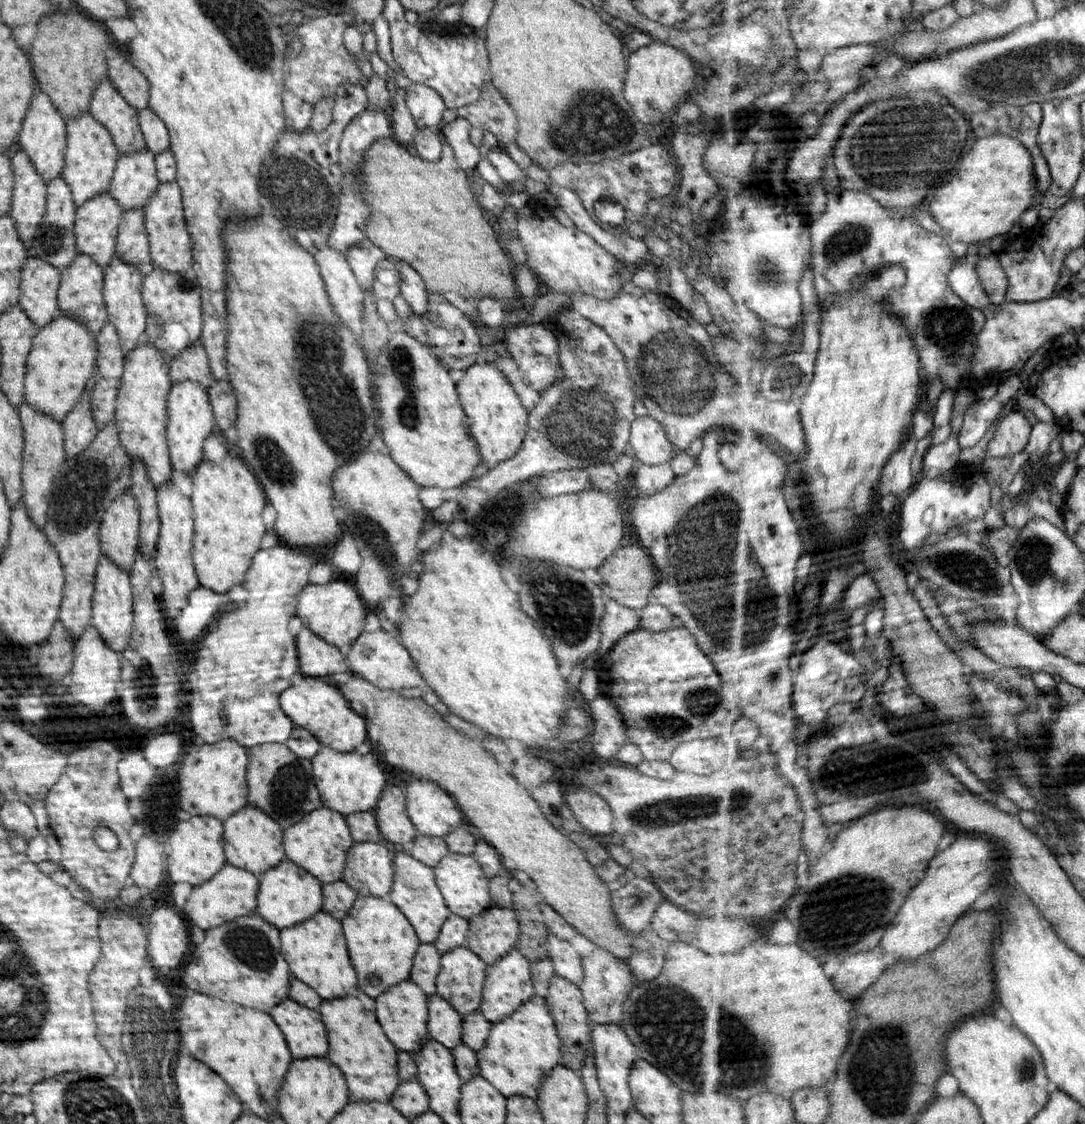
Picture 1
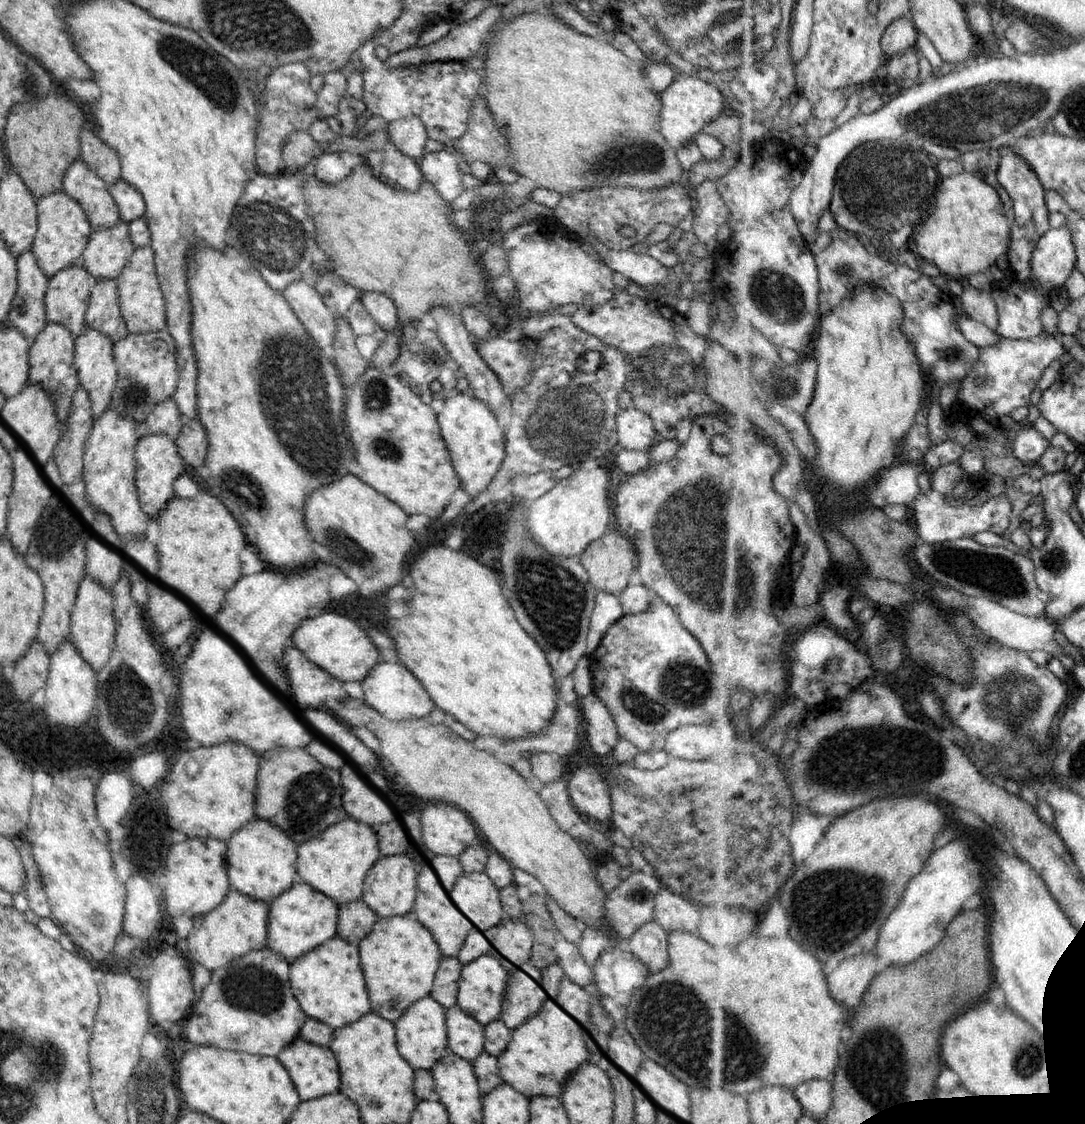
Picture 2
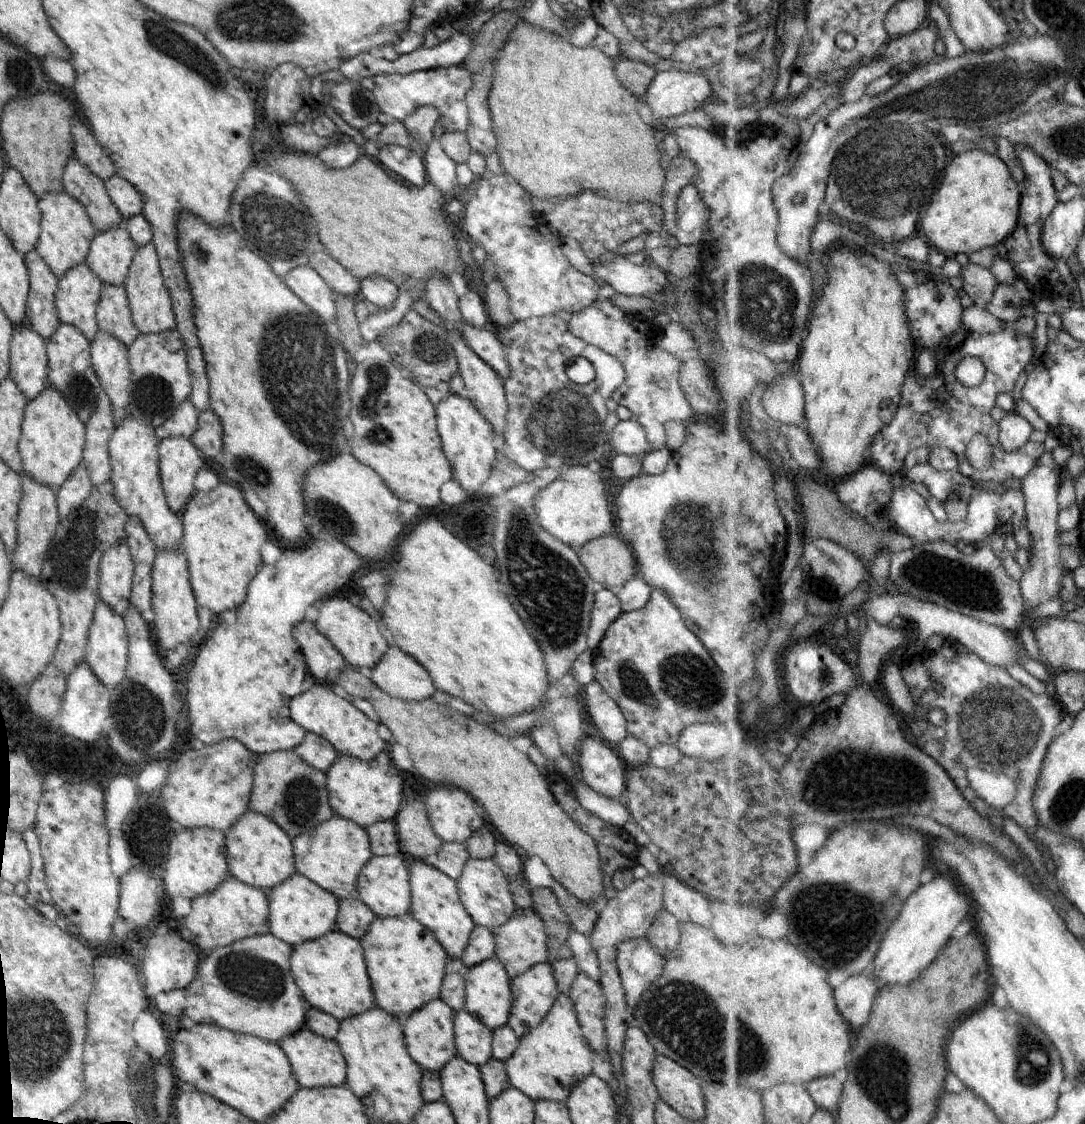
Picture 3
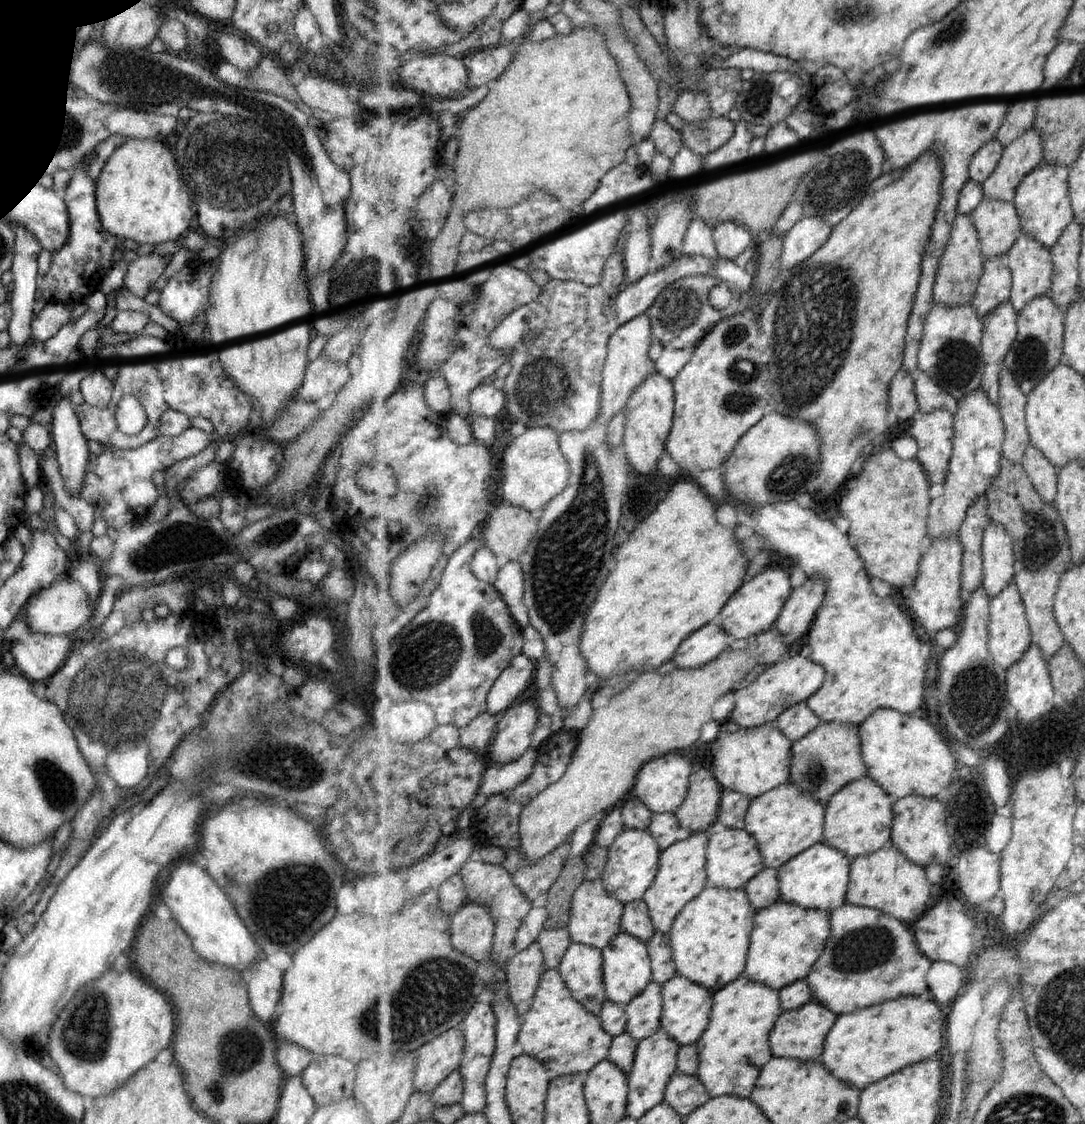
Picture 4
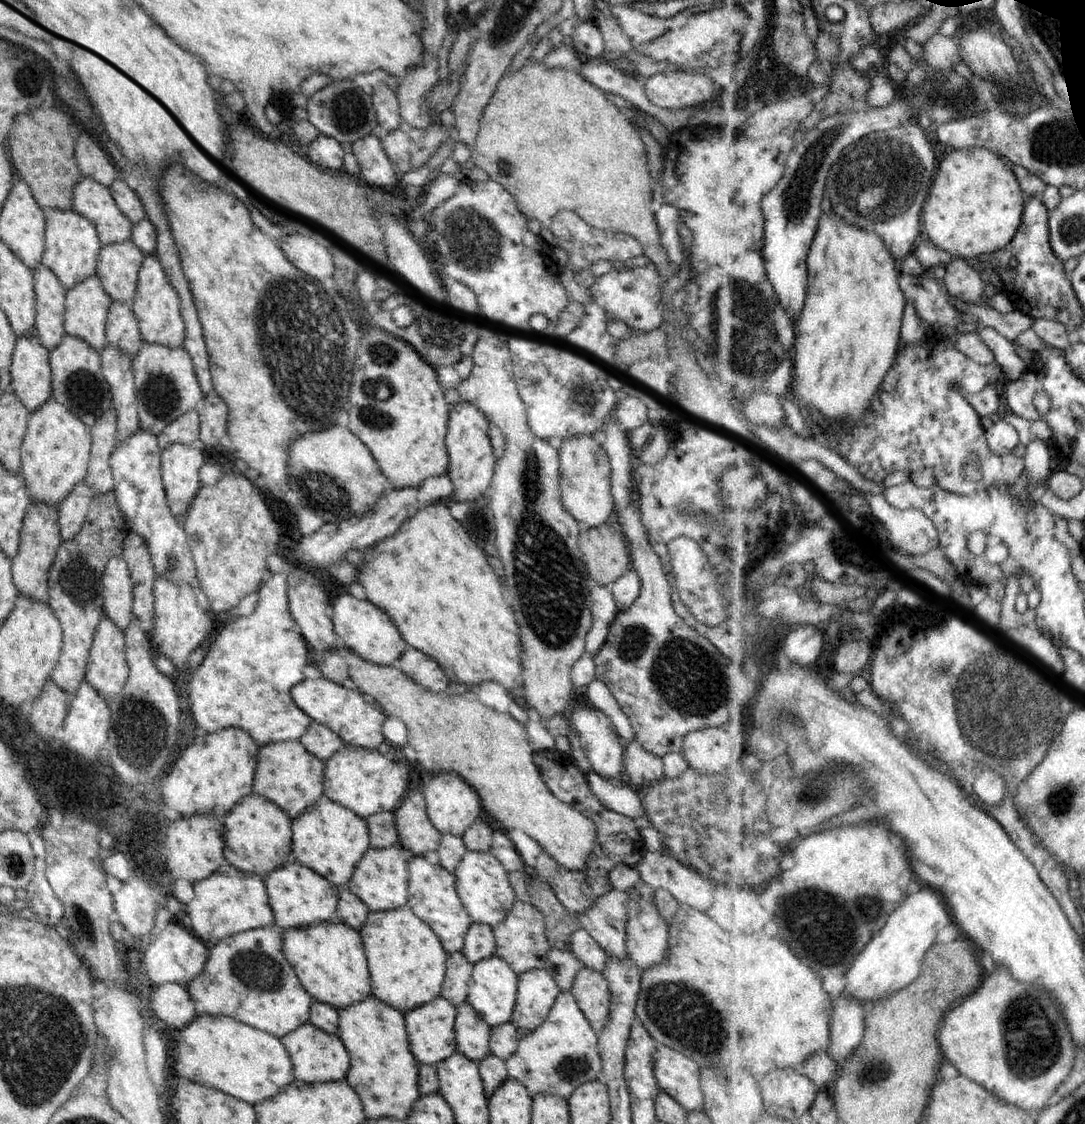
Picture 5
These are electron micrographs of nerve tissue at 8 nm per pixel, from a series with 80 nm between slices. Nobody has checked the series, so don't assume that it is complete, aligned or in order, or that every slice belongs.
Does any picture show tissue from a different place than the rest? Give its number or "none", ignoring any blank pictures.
none

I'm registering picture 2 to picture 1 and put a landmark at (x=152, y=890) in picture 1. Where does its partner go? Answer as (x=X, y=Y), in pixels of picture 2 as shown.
(x=149, y=934)

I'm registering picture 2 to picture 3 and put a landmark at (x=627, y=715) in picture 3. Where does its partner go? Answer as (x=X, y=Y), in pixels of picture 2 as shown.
(x=617, y=726)

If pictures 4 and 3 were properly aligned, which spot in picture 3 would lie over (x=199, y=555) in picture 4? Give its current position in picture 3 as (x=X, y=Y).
(x=913, y=585)

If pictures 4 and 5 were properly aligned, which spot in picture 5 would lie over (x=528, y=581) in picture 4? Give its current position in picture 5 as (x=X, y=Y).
(x=590, y=602)

